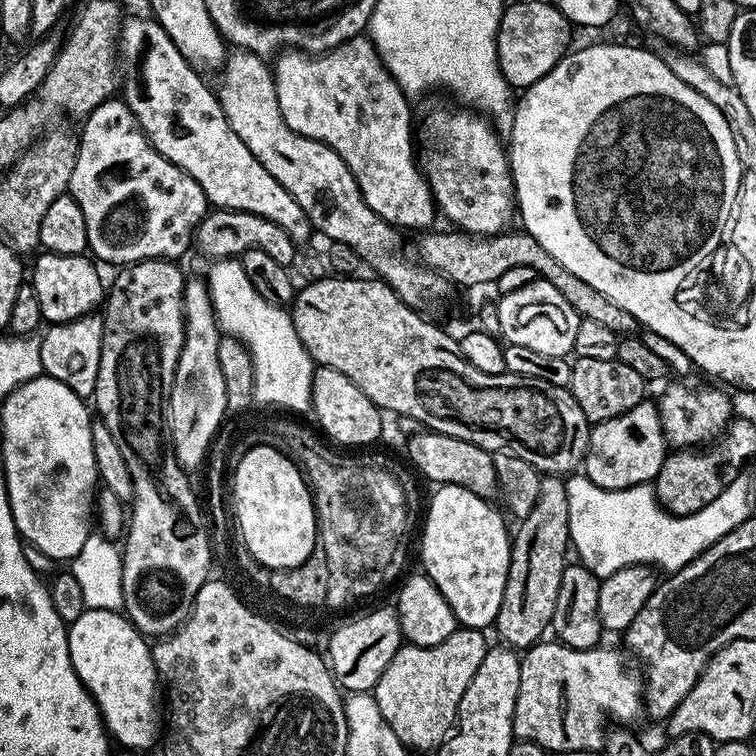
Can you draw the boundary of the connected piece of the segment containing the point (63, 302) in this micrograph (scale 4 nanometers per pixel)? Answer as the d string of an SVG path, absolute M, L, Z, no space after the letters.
M44 252L36 258L36 265L30 268L30 282L38 294L38 302L42 305L42 314L48 324L65 324L83 316L91 316L103 305L106 280L100 277L99 270L95 268L97 265L87 255L59 256Z

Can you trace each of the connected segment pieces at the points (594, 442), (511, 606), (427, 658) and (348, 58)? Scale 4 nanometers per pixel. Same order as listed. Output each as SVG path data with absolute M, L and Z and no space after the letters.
M644 399L626 414L610 418L595 425L588 434L588 449L582 465L583 475L606 490L633 488L635 484L655 481L662 470L664 457L669 455L670 445L664 438L660 409L651 399Z
M541 475L538 482L538 496L533 509L516 524L511 533L512 553L510 554L510 570L506 574L506 590L502 594L502 606L496 615L495 631L510 648L527 650L539 643L544 632L551 627L554 606L558 603L558 585L562 582L562 570L570 560L570 541L568 539L568 523L570 522L570 506L566 502L566 486L558 476Z
M460 626L454 634L450 634L450 638L446 638L446 642L438 642L438 646L427 648L405 643L396 651L394 658L390 658L386 670L382 670L382 678L378 678L374 695L382 718L386 718L390 730L394 730L394 734L403 742L405 748L417 748L420 752L431 753L448 739L456 717L460 714L462 694L466 694L466 686L470 686L478 666L482 666L482 658L488 653L490 644L489 641L484 641L484 636L485 633L481 629Z
M361 34L320 55L284 50L275 60L278 110L282 110L286 126L306 138L314 138L330 146L330 150L337 152L342 162L346 162L350 174L354 174L366 206L370 206L370 210L374 210L378 218L397 230L431 229L435 225L432 223L438 220L438 209L428 180L418 163L418 152L414 147L414 116L412 120L412 108L408 105L411 103L396 79L388 73L388 68L382 62L371 39Z

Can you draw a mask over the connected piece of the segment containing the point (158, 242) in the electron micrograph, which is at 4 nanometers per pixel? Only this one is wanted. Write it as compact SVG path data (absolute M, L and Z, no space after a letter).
M123 99L102 102L86 117L84 129L78 132L78 162L70 174L68 192L78 202L82 218L86 218L86 234L91 255L97 261L123 266L139 260L175 260L194 244L196 228L210 211L202 186L174 162L170 162L146 138L140 123Z

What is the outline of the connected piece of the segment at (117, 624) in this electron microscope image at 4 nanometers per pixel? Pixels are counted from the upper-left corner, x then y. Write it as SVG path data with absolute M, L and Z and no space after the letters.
M85 607L84 613L67 629L72 665L84 689L100 707L100 717L111 739L124 748L154 747L158 677L149 641L127 615L110 609Z

